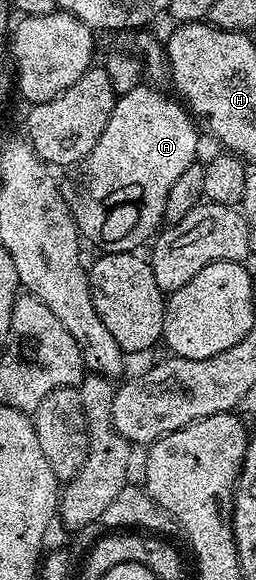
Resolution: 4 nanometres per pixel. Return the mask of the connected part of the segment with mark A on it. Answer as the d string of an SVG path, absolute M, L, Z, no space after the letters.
M148 84L119 95L114 112L110 112L110 121L102 136L98 136L98 144L94 144L88 155L71 167L69 174L72 175L62 182L60 191L74 216L76 227L87 241L89 238L94 245L101 246L101 251L109 254L139 251L139 246L144 241L147 243L161 229L166 196L170 196L174 180L178 180L178 176L182 176L182 172L197 161L197 123L193 115L179 101L176 102L167 98L160 88Z

